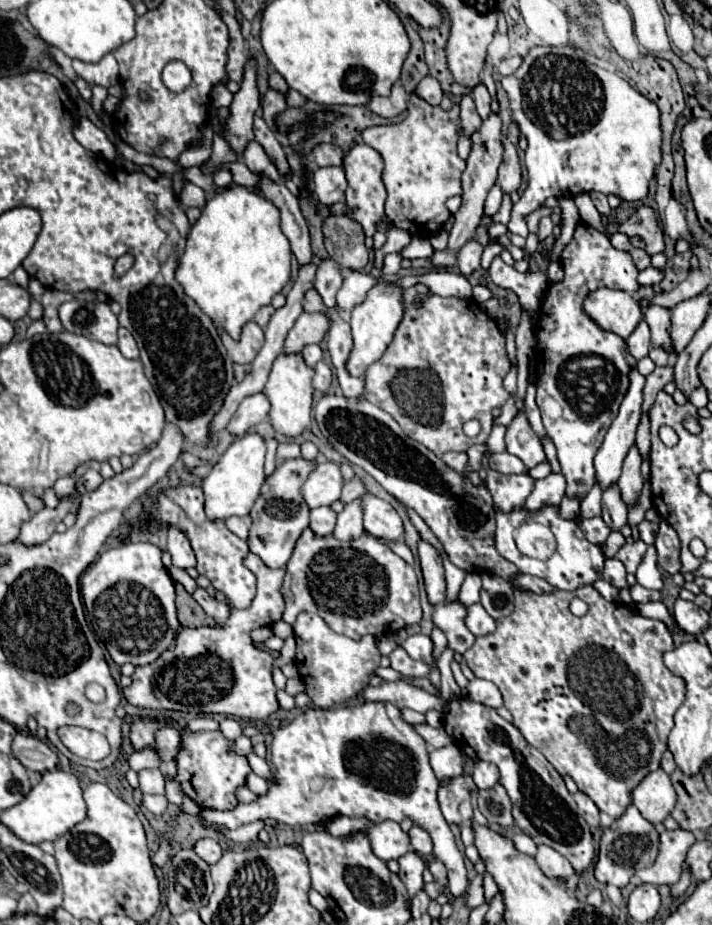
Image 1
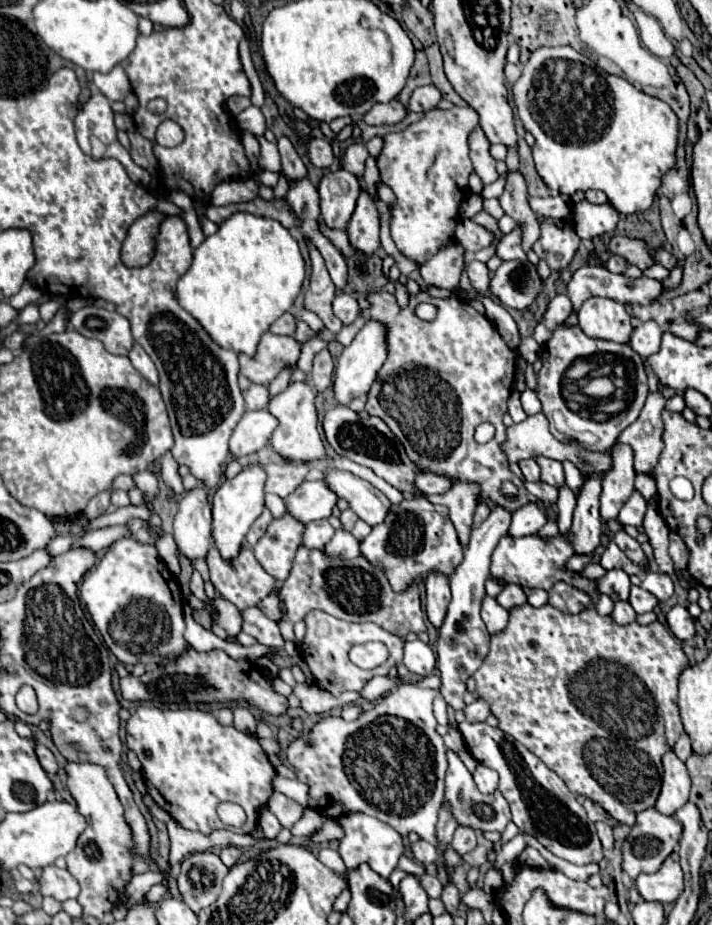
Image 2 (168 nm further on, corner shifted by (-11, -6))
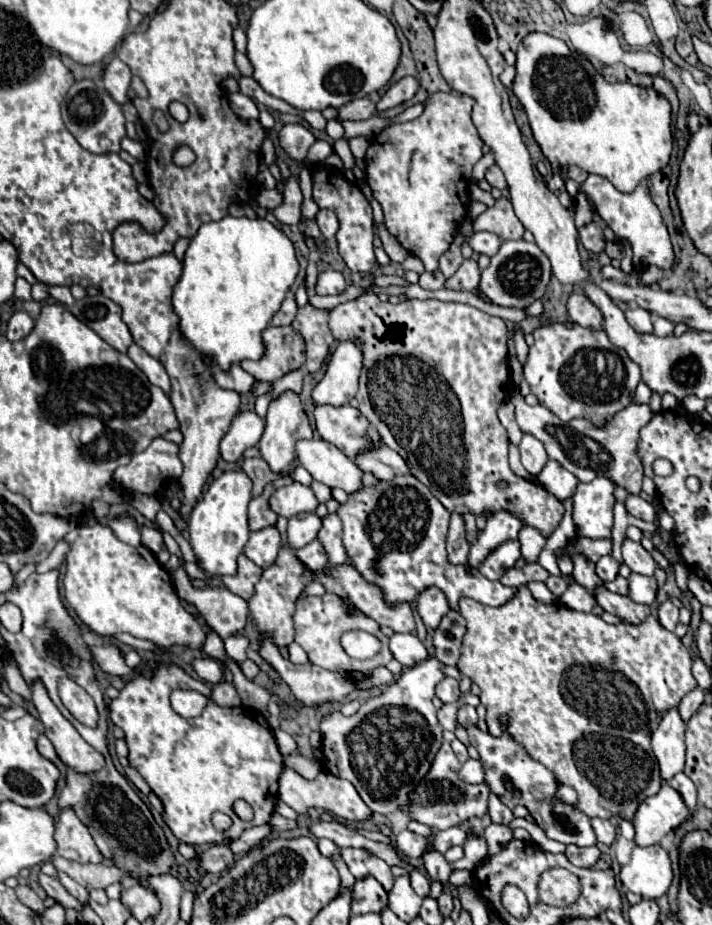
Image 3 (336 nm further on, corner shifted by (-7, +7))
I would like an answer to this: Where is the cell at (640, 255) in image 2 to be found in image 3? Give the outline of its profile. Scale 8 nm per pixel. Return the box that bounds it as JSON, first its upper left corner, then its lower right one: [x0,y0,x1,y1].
[579,222,605,252]

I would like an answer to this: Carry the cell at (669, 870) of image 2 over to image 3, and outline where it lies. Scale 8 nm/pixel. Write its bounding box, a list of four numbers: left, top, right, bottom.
[619,846,673,900]

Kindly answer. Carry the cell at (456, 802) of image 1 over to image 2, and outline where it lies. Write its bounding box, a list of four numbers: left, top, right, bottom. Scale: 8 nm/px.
[453,825,477,855]

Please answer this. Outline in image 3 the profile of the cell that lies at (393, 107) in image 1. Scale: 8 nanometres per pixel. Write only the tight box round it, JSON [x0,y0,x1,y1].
[337,98,375,122]

